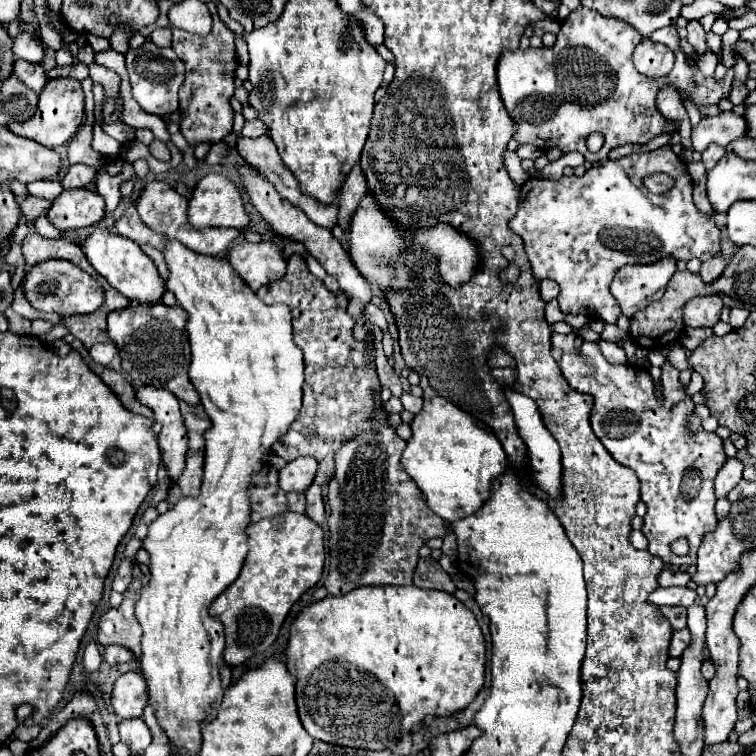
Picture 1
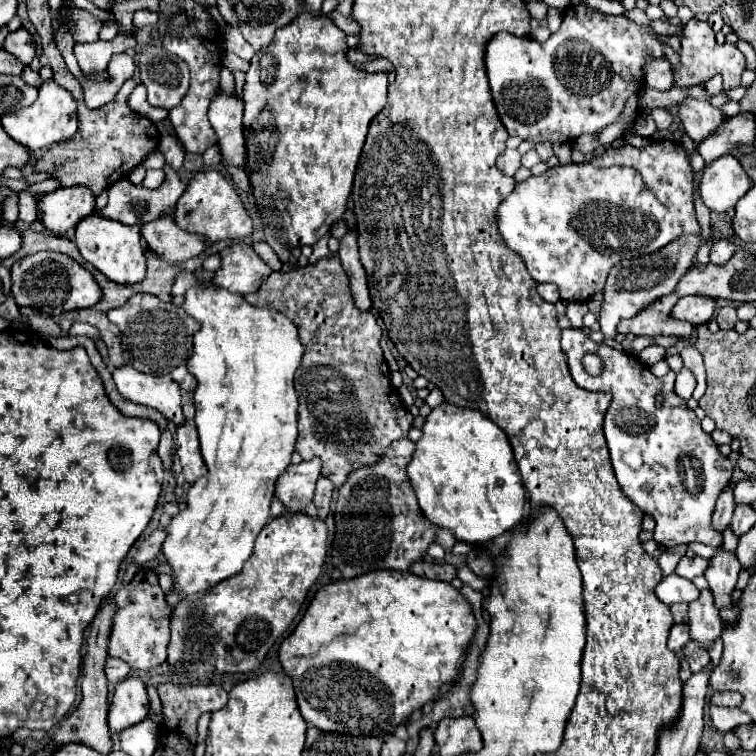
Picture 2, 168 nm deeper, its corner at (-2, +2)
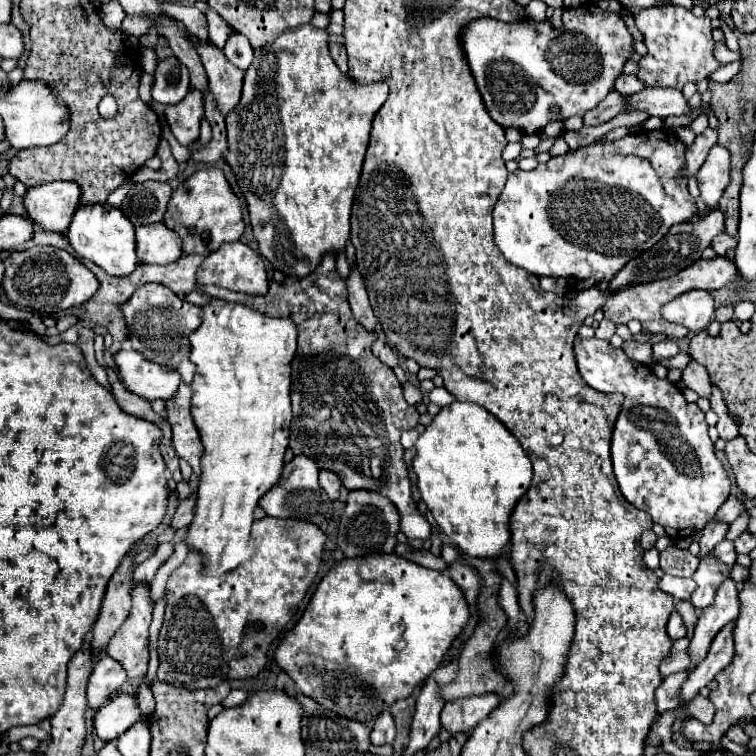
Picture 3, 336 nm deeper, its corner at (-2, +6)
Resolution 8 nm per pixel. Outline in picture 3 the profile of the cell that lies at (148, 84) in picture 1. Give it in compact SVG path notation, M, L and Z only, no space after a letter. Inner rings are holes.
M164 58L158 62L152 86L152 98L162 104L180 102L190 90L188 68L176 58Z

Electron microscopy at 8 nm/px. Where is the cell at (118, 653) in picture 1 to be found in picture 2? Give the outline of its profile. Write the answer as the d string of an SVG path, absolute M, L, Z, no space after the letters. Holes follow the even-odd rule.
M108 658L108 660L106 660L106 678L108 678L108 682L118 684L118 682L124 680L130 672L132 672L132 668L126 666L126 662L122 662L120 658Z

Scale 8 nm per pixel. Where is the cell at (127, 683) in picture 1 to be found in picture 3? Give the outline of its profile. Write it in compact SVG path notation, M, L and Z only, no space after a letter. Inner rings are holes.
M118 694L102 710L94 714L94 732L104 742L116 740L134 722L138 722L140 716L142 714L140 714L136 696Z

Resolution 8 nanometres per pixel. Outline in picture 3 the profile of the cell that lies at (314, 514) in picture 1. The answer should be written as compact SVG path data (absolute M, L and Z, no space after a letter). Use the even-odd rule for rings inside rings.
M320 470L320 486L326 490L326 494L332 500L336 500L338 494L340 494L342 482L340 482L340 478L338 478L336 472L332 472L332 470Z

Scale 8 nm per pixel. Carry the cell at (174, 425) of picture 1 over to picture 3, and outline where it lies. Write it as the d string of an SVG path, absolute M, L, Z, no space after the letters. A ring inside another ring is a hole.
M120 350L114 354L118 364L118 374L124 386L146 400L166 400L172 398L180 384L180 374L166 366L158 366L144 358L136 350Z

